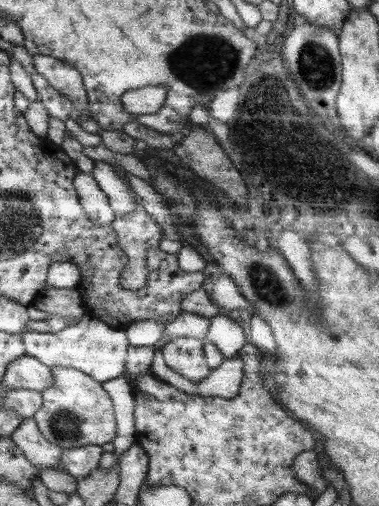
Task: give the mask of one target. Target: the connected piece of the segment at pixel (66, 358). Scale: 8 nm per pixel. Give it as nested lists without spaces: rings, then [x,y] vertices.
[[[85,316],[57,333],[39,333],[27,329],[21,335],[25,353],[48,366],[74,367],[100,382],[125,373],[126,355],[130,345],[124,329],[112,328],[98,319]]]

